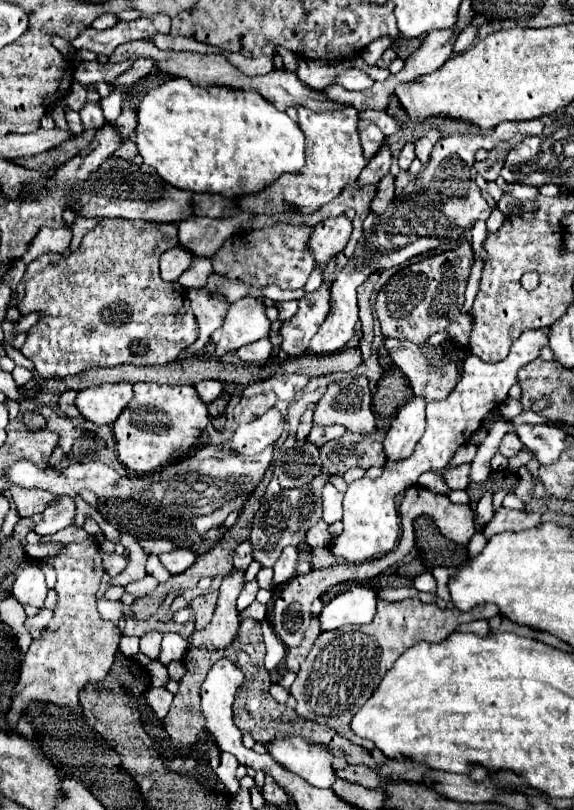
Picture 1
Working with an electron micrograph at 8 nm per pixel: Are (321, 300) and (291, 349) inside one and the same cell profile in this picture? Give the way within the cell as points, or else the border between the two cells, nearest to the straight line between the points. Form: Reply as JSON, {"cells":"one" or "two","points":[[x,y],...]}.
{"cells":"one","points":[[313,317],[305,341]]}

